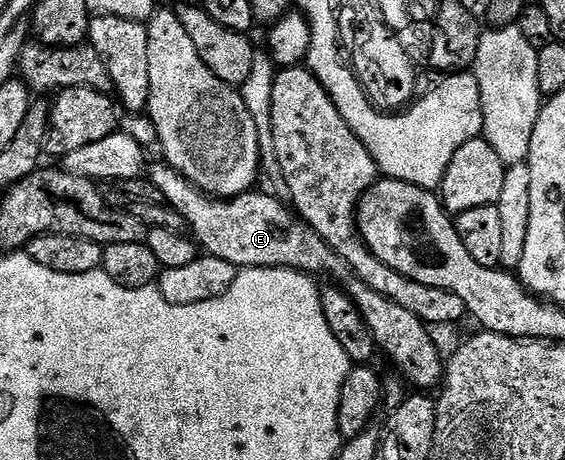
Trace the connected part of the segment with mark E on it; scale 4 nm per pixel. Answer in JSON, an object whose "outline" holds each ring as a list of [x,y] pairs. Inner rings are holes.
{"outline":[[[158,163],[152,169],[153,166],[148,170],[147,177],[163,191],[165,204],[183,215],[188,232],[208,256],[227,259],[227,263],[236,265],[238,270],[271,267],[297,269],[310,275],[326,273],[329,276],[326,278],[342,286],[355,307],[363,311],[363,319],[367,319],[367,327],[371,327],[378,350],[393,360],[394,367],[410,386],[418,385],[421,388],[418,390],[433,391],[442,384],[446,362],[443,357],[441,361],[441,353],[429,334],[432,333],[430,326],[411,315],[407,307],[399,307],[399,303],[387,299],[387,295],[379,295],[379,291],[373,291],[367,283],[363,283],[363,279],[356,277],[351,267],[347,267],[332,247],[282,198],[274,197],[269,191],[250,191],[228,199],[210,197],[175,171],[175,167]]]}

